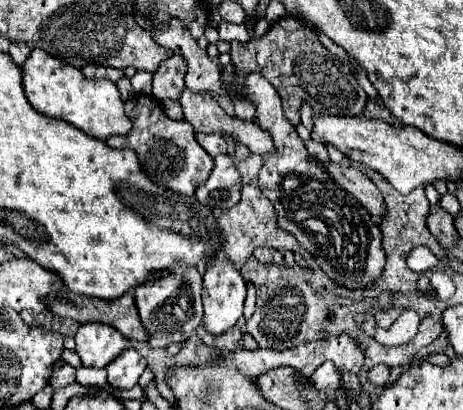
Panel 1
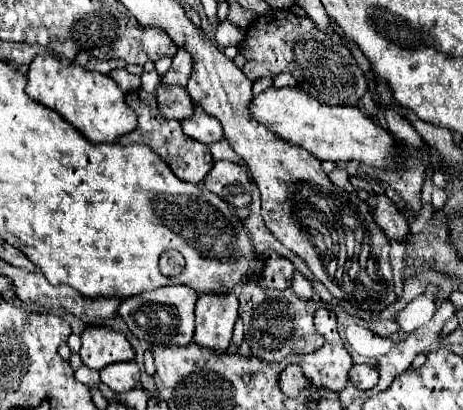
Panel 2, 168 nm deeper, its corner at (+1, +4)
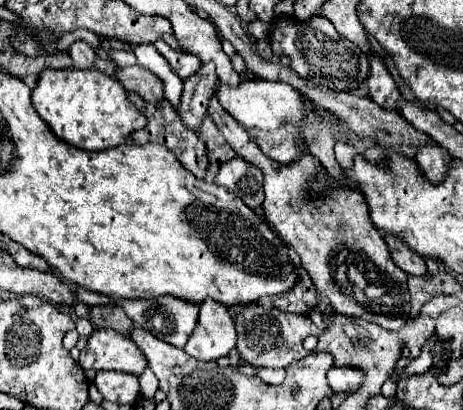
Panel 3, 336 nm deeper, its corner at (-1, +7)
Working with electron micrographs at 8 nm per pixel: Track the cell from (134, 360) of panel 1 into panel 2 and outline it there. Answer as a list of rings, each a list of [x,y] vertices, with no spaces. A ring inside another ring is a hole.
[[[129,360],[125,364],[111,364],[109,368],[101,370],[101,380],[117,394],[133,390],[139,382],[139,366],[135,360]]]

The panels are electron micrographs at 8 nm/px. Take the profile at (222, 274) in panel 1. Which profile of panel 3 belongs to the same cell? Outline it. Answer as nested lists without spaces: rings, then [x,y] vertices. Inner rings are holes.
[[[207,299],[199,311],[199,323],[189,337],[185,351],[199,361],[217,361],[235,347],[237,333],[229,309]]]

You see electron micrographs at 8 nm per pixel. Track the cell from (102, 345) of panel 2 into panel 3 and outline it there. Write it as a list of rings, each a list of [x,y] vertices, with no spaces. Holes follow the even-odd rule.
[[[97,329],[89,337],[87,347],[81,351],[79,365],[85,371],[109,369],[139,377],[147,367],[147,359],[129,337],[123,337],[113,329]]]

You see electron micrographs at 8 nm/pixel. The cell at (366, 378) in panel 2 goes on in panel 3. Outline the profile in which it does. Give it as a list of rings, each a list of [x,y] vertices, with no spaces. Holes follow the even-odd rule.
[[[333,367],[331,373],[327,373],[327,381],[335,393],[345,393],[345,391],[355,391],[363,383],[363,371],[351,369],[351,367]]]

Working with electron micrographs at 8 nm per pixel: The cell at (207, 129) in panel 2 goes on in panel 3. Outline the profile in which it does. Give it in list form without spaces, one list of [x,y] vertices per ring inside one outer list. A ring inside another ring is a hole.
[[[211,61],[201,65],[201,69],[195,75],[191,75],[189,79],[183,81],[183,101],[181,101],[179,111],[181,111],[181,119],[187,127],[191,127],[195,131],[199,129],[201,119],[207,113],[207,105],[213,95],[215,81],[217,81],[217,73],[215,73],[215,67]]]

